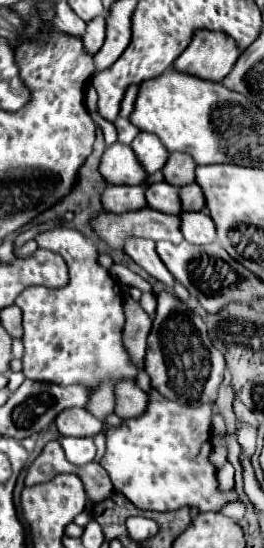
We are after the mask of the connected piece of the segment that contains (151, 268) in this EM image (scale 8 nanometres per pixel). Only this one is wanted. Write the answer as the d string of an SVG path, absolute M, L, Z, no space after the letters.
M128 238L124 250L134 258L136 264L140 264L150 276L158 278L160 282L164 282L168 288L172 288L174 284L174 276L166 270L166 266L162 264L162 260L158 258L156 250L154 250L154 240L146 240L146 238Z

